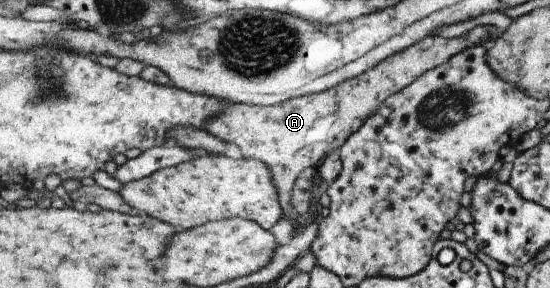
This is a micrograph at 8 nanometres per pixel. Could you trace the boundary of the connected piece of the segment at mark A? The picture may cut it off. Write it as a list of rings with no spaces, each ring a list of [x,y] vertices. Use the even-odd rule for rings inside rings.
[[[486,25],[477,26],[469,31],[466,36],[457,38],[431,35],[422,38],[420,42],[392,54],[378,65],[372,66],[370,70],[332,90],[308,94],[278,105],[231,103],[228,108],[226,104],[224,112],[218,118],[214,120],[210,118],[207,129],[218,138],[237,144],[248,159],[263,160],[272,168],[274,182],[277,182],[278,192],[281,194],[285,218],[292,222],[294,220],[298,226],[304,218],[294,210],[294,189],[307,169],[319,167],[329,154],[341,149],[353,134],[358,132],[364,121],[380,108],[380,104],[386,98],[400,92],[428,70],[448,62],[454,54],[480,45],[481,42],[486,41],[489,44]],[[293,213],[297,217],[293,216]]]

